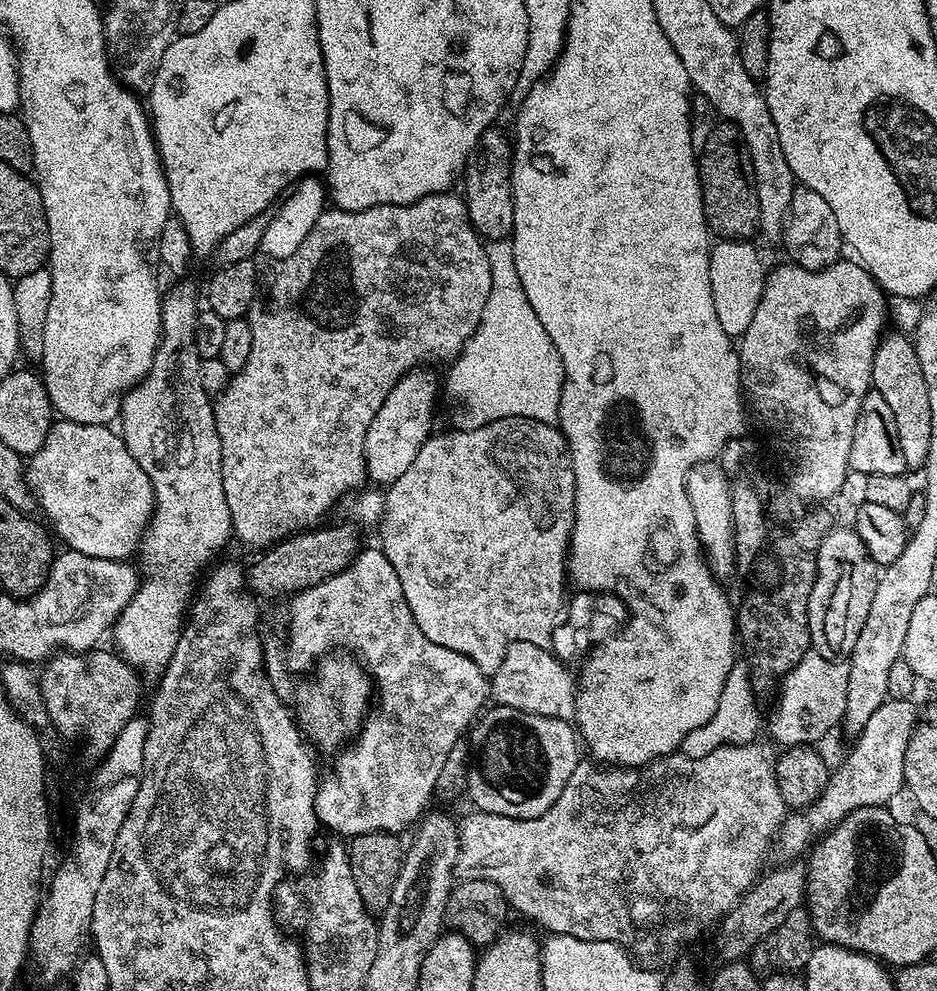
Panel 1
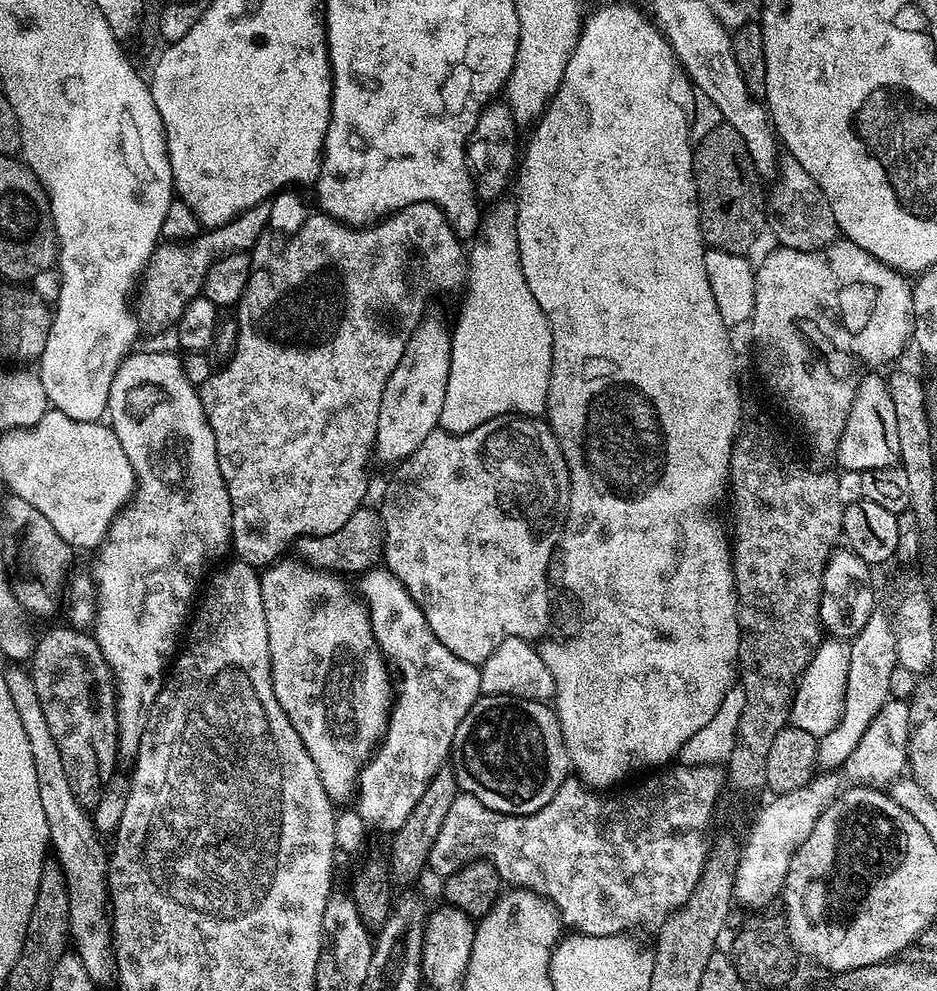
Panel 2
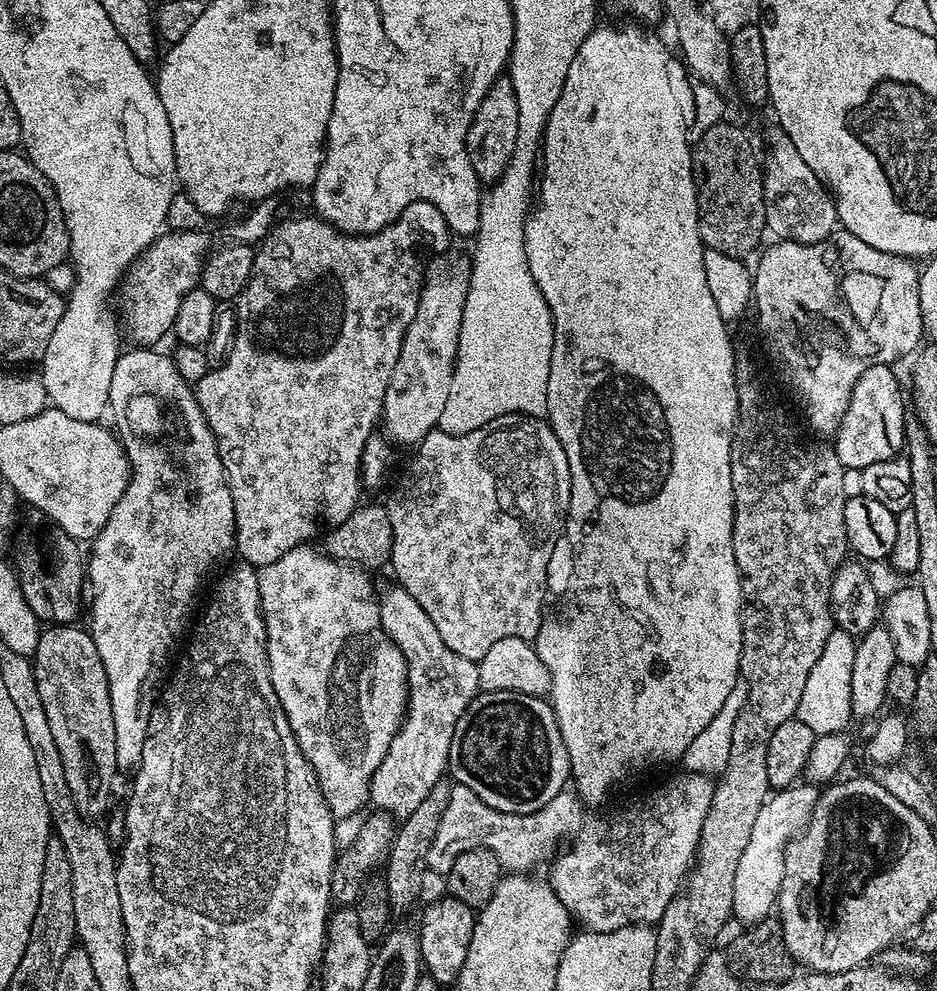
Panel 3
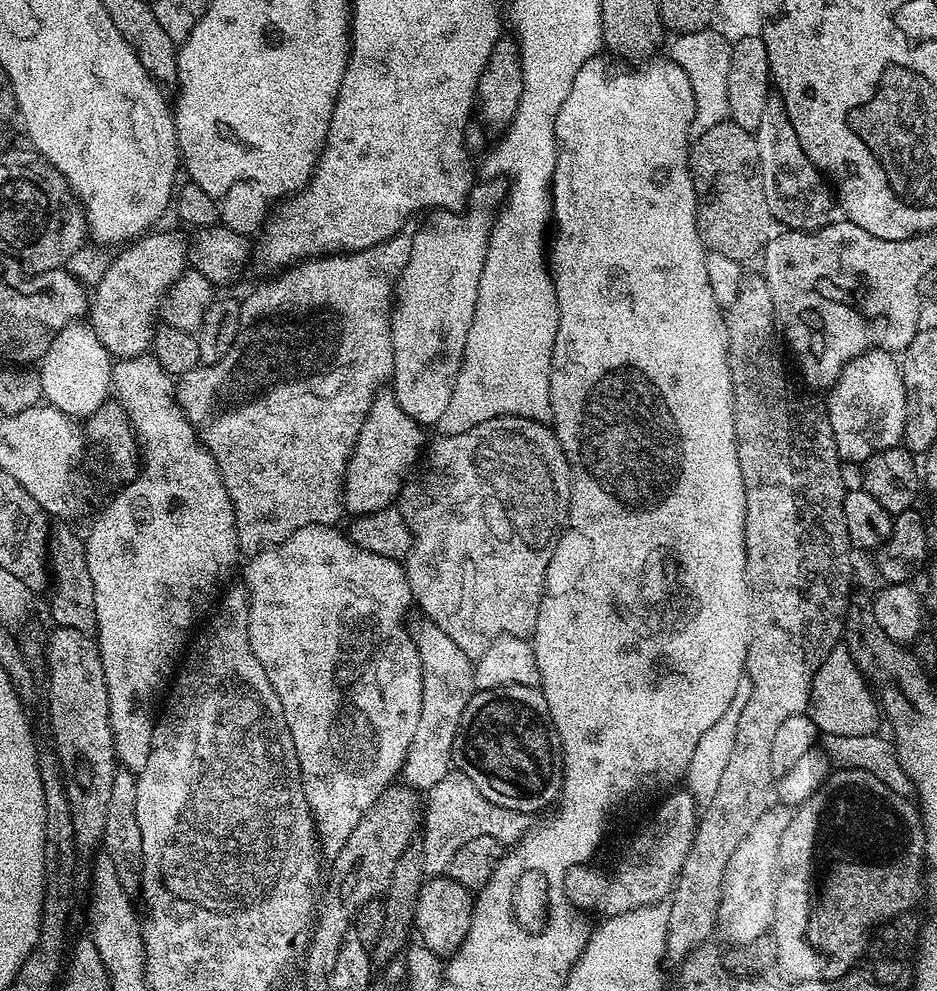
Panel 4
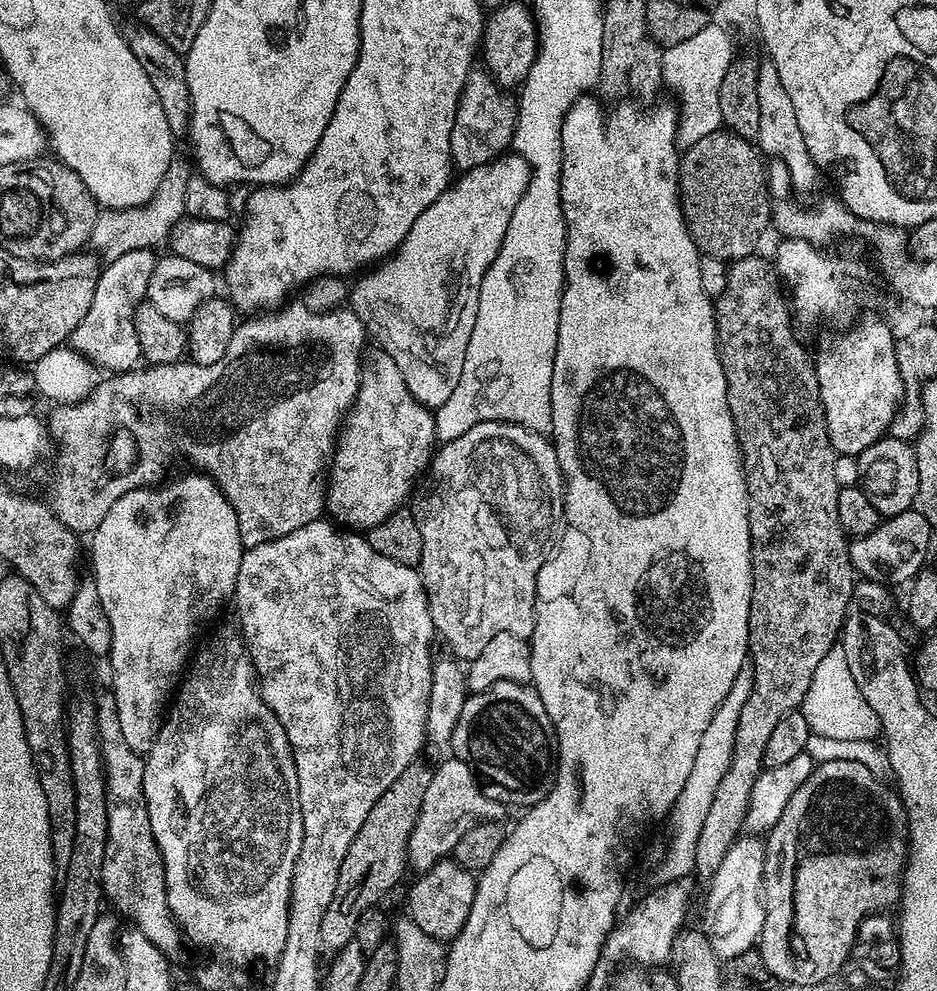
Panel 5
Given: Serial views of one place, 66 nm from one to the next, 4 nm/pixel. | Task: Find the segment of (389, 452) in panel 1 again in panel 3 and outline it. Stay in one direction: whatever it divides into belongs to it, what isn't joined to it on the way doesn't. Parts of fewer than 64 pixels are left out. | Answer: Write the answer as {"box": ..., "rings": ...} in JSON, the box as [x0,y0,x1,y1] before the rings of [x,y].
{"box":[382,270,468,446],"rings":[[[464,270],[436,272],[433,276],[431,273],[421,288],[414,322],[410,322],[406,330],[398,362],[390,374],[384,395],[382,428],[389,441],[415,446],[439,425],[450,394],[450,378],[454,378],[458,334],[467,293],[468,272]]]}

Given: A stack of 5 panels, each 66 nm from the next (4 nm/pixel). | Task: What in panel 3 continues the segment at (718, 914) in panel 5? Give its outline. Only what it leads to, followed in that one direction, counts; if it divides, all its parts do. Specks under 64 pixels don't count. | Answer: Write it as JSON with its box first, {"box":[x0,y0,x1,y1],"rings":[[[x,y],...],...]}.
{"box":[732,782,821,925],"rings":[[[797,782],[791,788],[773,791],[764,801],[762,810],[758,810],[754,830],[750,830],[750,842],[746,842],[746,850],[742,850],[742,858],[738,858],[738,870],[734,870],[732,916],[740,919],[741,925],[756,924],[773,915],[782,886],[788,843],[793,837],[799,836],[810,822],[811,812],[820,794],[821,789],[817,785]]]}

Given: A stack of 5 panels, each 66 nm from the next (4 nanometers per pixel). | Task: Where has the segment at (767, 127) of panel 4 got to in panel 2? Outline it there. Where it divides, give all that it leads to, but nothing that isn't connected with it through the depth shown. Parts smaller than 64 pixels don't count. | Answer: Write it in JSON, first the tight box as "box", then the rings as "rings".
{"box":[766,158,838,252],"rings":[[[788,158],[781,163],[778,185],[780,188],[776,189],[773,194],[771,192],[770,197],[766,202],[766,220],[770,225],[772,224],[772,232],[776,235],[775,243],[782,248],[789,248],[790,250],[800,250],[802,252],[821,252],[824,248],[830,246],[836,239],[838,239],[838,229],[836,223],[834,222],[834,210],[830,210],[830,202],[826,202],[826,194],[822,194],[822,190],[818,190],[818,182],[814,182],[814,178],[810,178],[810,174],[806,174],[806,170],[802,170],[802,166],[798,166],[798,162],[794,159]]]}

